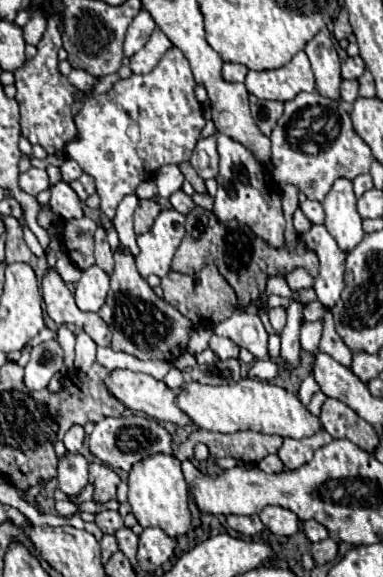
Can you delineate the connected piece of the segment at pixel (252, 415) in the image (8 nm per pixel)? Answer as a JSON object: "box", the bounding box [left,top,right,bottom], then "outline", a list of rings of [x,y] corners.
{"box":[175,379,323,439],"outline":[[[189,379],[181,385],[181,395],[177,395],[175,403],[199,429],[205,431],[237,433],[249,429],[267,435],[303,439],[323,429],[319,417],[311,415],[295,393],[257,379],[241,379],[235,385],[225,387],[211,387]]]}

